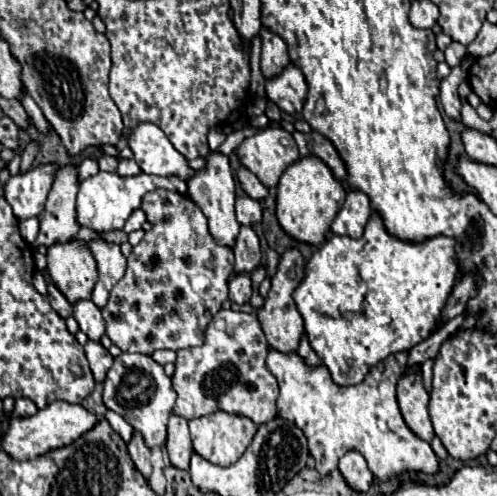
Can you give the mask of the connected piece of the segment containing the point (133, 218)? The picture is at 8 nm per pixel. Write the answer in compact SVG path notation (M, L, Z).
M136 209L136 211L130 215L130 219L126 221L126 225L124 225L124 233L132 233L132 231L140 229L140 227L144 225L144 221L146 221L144 211L142 211L142 209Z

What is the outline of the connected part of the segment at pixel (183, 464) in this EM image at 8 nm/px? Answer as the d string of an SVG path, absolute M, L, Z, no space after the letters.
M170 415L166 449L168 449L168 455L170 455L170 463L174 467L188 469L190 455L192 455L192 441L190 441L186 419L182 419L178 415Z

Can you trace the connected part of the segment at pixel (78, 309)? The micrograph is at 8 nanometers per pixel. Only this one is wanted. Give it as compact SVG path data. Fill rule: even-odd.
M80 299L74 303L74 317L80 325L80 331L84 331L88 339L100 341L104 335L104 319L100 309L90 299Z

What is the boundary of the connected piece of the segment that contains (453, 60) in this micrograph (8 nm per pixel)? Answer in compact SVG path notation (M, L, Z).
M452 41L444 53L446 53L446 63L448 63L450 67L456 67L456 65L460 65L460 61L466 57L468 51L466 51L464 45Z

